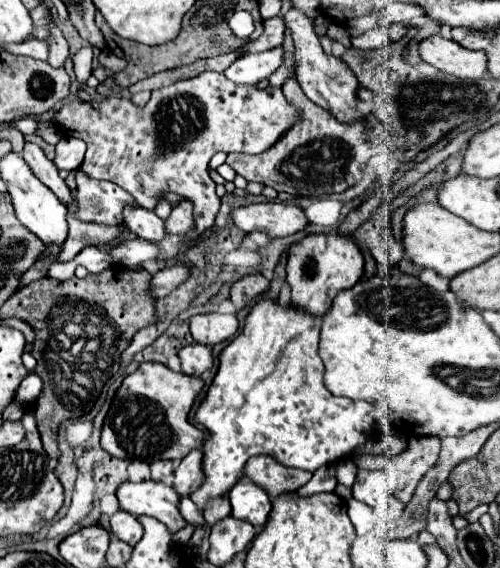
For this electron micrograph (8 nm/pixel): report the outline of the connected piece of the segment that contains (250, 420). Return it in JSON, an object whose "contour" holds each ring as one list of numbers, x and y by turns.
{"contour":[[259,299,253,309,249,311,247,315,247,325,245,329,229,343,229,347,225,347,219,355,219,369,217,369,217,375,207,391,207,397,203,399,201,407,197,409,195,413,195,423,205,427,205,431,211,435,205,445,203,445,203,471,205,471,205,483,191,495,191,501,203,509,203,505,213,499,213,497,219,497,219,495,225,495,241,477,243,473,243,467,247,463,249,457,253,455,273,455,281,465,285,467,301,467,305,471,317,471,319,467,323,465,329,465,329,463,339,463,339,461,345,461,349,457,353,457,355,449,359,445,365,445,367,439,369,439,369,433,373,429,373,423,375,423,375,407,369,405,367,401,353,401,353,399,345,399,345,397,335,397,333,393,327,391,327,387,323,385,323,361,321,357,317,355,317,347,319,347,319,329,315,329,315,319,309,317,307,313,303,313,301,309,291,309,291,307,281,307,277,301,269,301,269,299]]}

